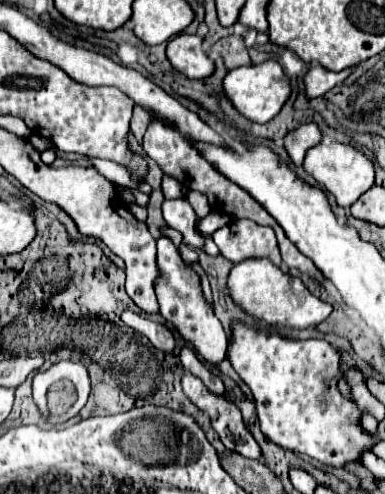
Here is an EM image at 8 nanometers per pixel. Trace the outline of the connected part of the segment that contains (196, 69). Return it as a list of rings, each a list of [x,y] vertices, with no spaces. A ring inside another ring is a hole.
[[[180,34],[168,42],[168,58],[172,66],[188,78],[208,78],[214,74],[214,62],[202,48],[202,38],[192,34]]]

